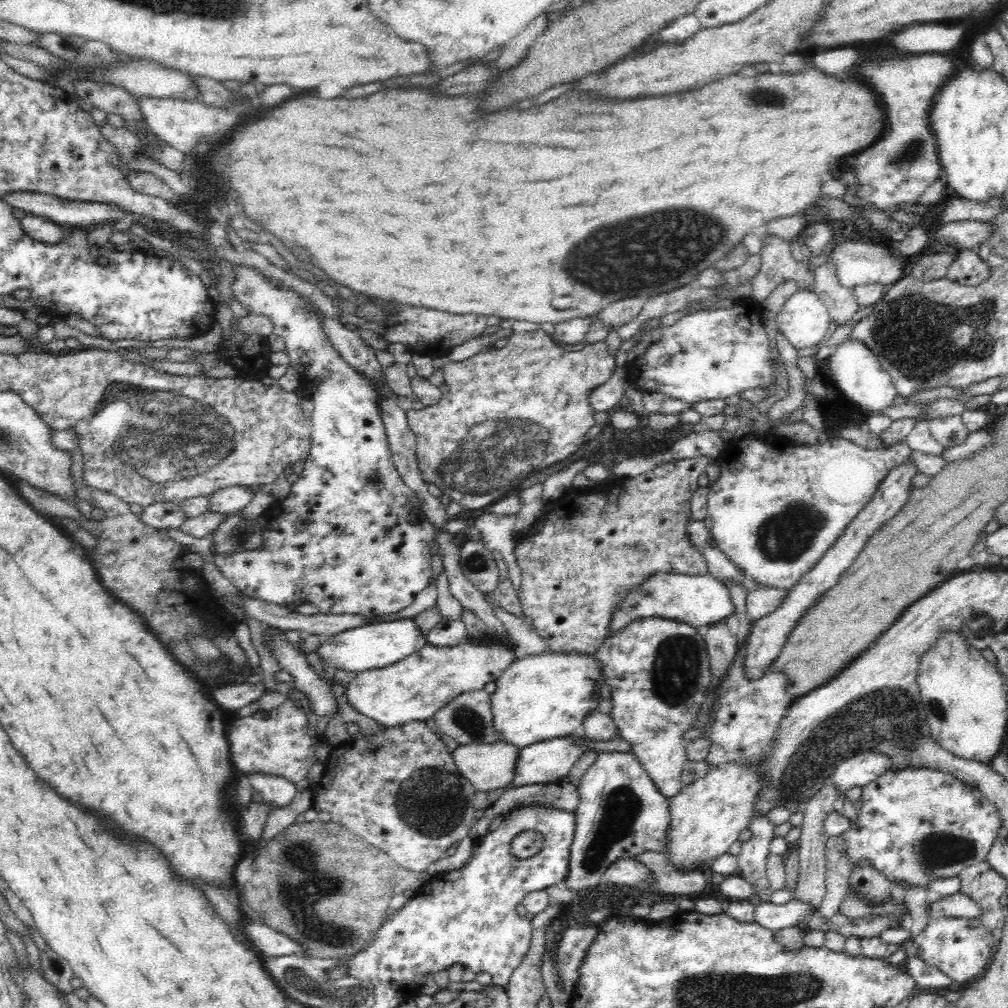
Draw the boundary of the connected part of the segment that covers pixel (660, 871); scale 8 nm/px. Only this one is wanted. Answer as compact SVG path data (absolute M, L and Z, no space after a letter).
M656 850L640 852L633 857L636 860L644 862L648 870L653 872L656 880L660 880L657 890L666 892L666 894L690 894L691 892L702 892L708 888L706 876L699 871L678 871L672 867L666 859L664 853Z

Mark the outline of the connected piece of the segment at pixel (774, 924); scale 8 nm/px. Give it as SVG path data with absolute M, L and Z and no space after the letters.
M794 898L784 905L771 902L756 903L754 904L754 921L775 933L784 928L796 926L810 912L812 912L812 907L808 903L802 903Z

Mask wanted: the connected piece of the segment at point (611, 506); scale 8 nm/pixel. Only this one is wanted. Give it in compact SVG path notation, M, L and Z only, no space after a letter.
M698 456L684 459L675 463L666 463L654 470L649 470L634 479L620 478L615 482L601 483L592 490L579 490L568 493L562 500L551 503L547 507L547 517L539 520L530 530L523 534L526 542L518 541L514 555L516 563L521 569L522 579L518 598L520 599L525 619L532 622L533 631L540 635L551 650L555 653L578 653L580 655L593 655L596 649L611 633L610 622L612 614L616 610L616 604L628 594L628 588L634 588L636 584L644 582L654 572L675 572L676 574L706 574L706 562L701 552L690 543L688 539L687 523L691 520L690 502L692 494L699 487L698 478L702 472L706 472L706 466L716 462L712 456Z

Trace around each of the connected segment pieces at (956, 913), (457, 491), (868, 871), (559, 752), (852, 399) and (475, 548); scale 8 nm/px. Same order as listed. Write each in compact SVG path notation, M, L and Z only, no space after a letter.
M960 892L950 896L929 896L926 904L928 918L981 918L983 910L974 902L973 898Z
M538 328L536 331L514 332L507 338L507 343L502 348L487 347L478 354L462 361L450 361L443 367L445 384L449 387L447 394L443 394L440 402L421 410L410 409L408 411L409 425L416 437L416 454L422 479L428 484L434 484L442 494L450 497L452 502L458 503L464 510L479 510L485 506L501 502L511 496L511 491L519 487L532 474L541 468L548 468L556 462L562 462L571 454L574 454L588 439L588 431L596 424L594 420L595 410L590 404L591 394L610 377L613 376L616 366L615 354L610 353L610 347L605 340L583 344L575 348L558 347L550 337L548 329Z
M860 862L851 867L849 884L852 891L869 902L884 902L891 896L891 882L869 862Z
M565 737L553 738L544 742L540 741L526 748L518 749L518 758L516 758L514 776L512 776L510 786L490 790L486 792L486 795L488 795L488 799L495 801L508 789L520 788L521 786L544 785L545 783L551 783L558 779L566 778L571 767L578 760L578 756L584 754L584 752L587 752L584 747L580 747L578 743L572 743L570 739Z
M848 338L827 358L832 386L840 390L848 403L856 403L869 412L880 412L892 405L896 389L890 375L882 368L878 357L861 341Z
M472 538L460 539L460 568L464 576L483 593L492 592L498 586L498 567L482 543Z

